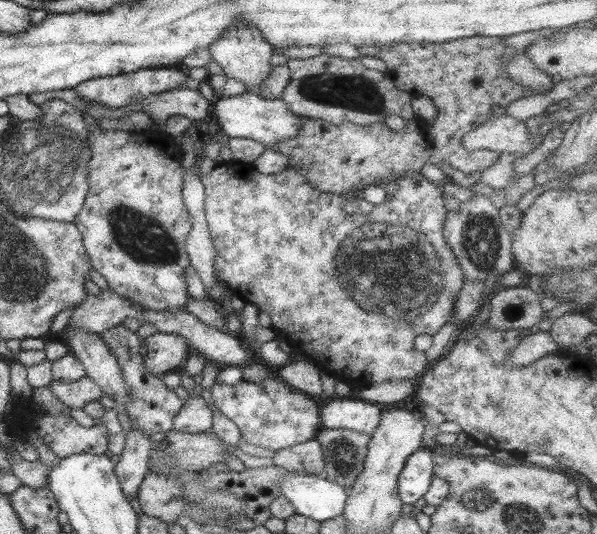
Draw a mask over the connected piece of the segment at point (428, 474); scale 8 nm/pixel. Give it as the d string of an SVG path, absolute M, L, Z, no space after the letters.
M420 448L412 453L398 480L399 498L403 505L414 505L426 495L433 478L433 458L430 449Z

